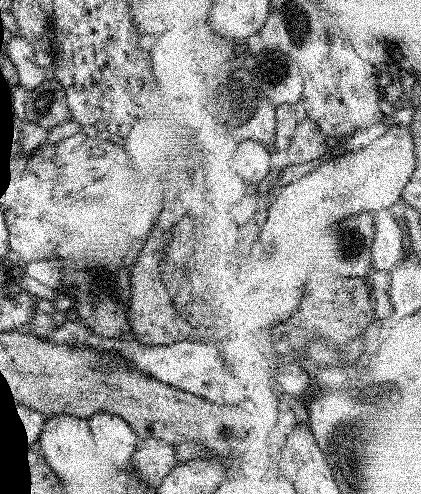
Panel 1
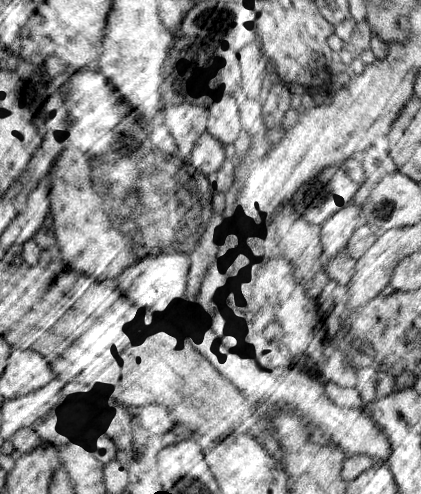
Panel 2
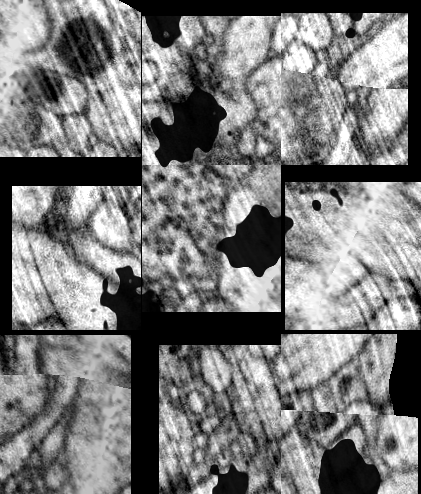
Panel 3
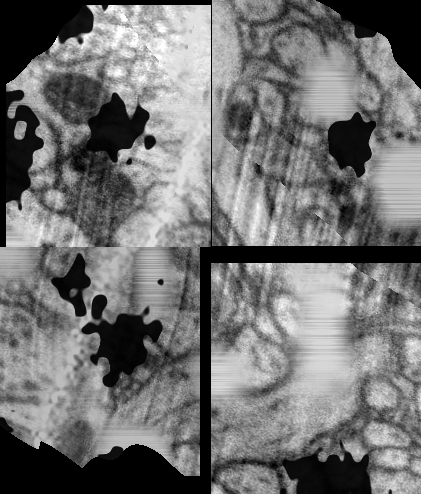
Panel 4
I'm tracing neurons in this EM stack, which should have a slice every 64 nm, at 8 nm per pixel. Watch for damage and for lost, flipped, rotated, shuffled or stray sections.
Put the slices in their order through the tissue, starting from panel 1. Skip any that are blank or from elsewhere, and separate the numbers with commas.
1, 4, 3, 2

